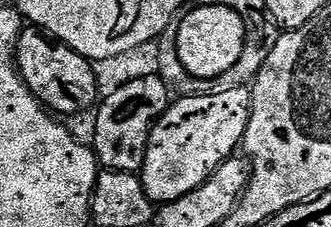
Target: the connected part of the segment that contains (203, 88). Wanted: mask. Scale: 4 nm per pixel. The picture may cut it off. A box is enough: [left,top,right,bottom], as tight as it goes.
[158,16,279,97]

